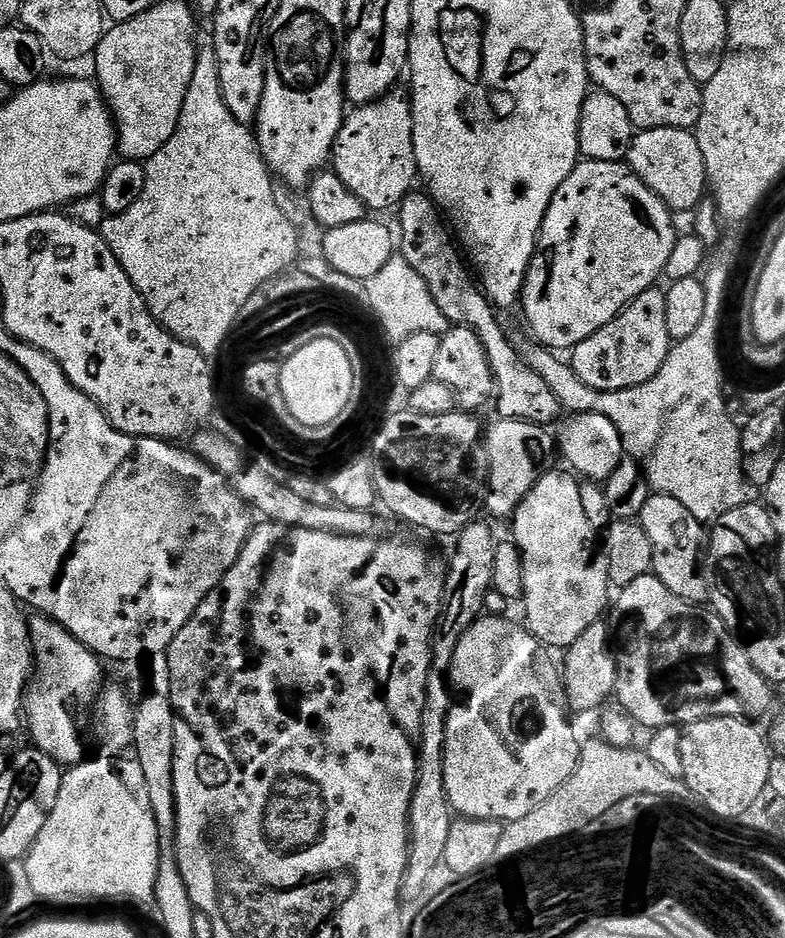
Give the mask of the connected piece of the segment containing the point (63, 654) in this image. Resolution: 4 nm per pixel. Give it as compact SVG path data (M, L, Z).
M43 614L33 615L28 620L28 636L32 639L32 658L34 661L34 675L28 682L28 691L24 693L23 719L26 721L26 732L32 735L31 743L40 752L47 754L54 763L61 766L80 764L86 758L84 752L84 724L80 715L91 709L100 699L105 687L104 668L99 656L95 656L89 648L74 634L70 634L62 625L49 620Z

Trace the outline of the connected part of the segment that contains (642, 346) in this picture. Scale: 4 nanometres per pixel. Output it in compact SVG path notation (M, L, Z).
M663 287L648 288L637 300L630 301L613 320L606 322L606 326L602 326L602 330L590 334L590 338L586 338L586 342L571 349L572 368L586 386L593 387L598 391L626 390L628 387L642 386L642 382L650 382L650 378L654 378L654 374L658 374L658 370L662 370L662 362L666 362L668 352L674 343L666 330L666 298L664 294Z

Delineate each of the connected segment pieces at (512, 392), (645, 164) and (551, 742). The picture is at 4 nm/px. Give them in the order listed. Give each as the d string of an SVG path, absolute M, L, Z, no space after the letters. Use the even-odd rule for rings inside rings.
M419 191L409 192L398 206L399 214L396 218L402 228L402 242L398 247L400 255L422 276L432 298L451 325L471 328L481 338L496 381L497 415L504 420L530 421L547 428L552 423L555 425L564 412L558 398L554 396L547 382L525 363L517 347L514 344L512 346L506 338L503 328L494 317L495 307L481 290L475 277L470 276L471 271L454 243L443 213L427 193Z
M655 128L645 132L637 131L626 157L632 173L649 188L654 195L673 213L691 213L701 200L705 199L708 188L708 171L698 150L695 131L686 128Z
M488 615L472 623L462 634L458 650L454 650L450 673L454 703L446 726L446 794L457 817L509 824L538 810L567 782L580 761L582 744L576 741L576 732L568 721L564 678L557 661L552 661L553 653L523 623Z

